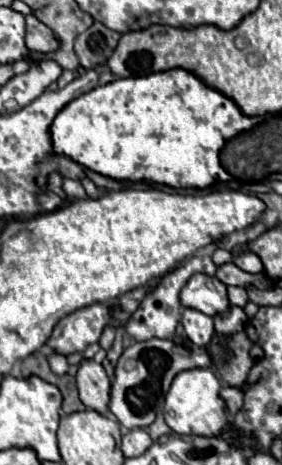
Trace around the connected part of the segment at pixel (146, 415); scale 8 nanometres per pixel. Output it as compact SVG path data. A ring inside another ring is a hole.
M161 338L131 344L129 348L123 350L115 368L115 380L111 386L109 402L111 414L127 428L149 426L155 420L155 414L159 412L159 400L165 398L167 390L171 388L171 382L175 380L175 374L195 368L211 368L211 358L207 358L205 348L187 350L185 346Z

